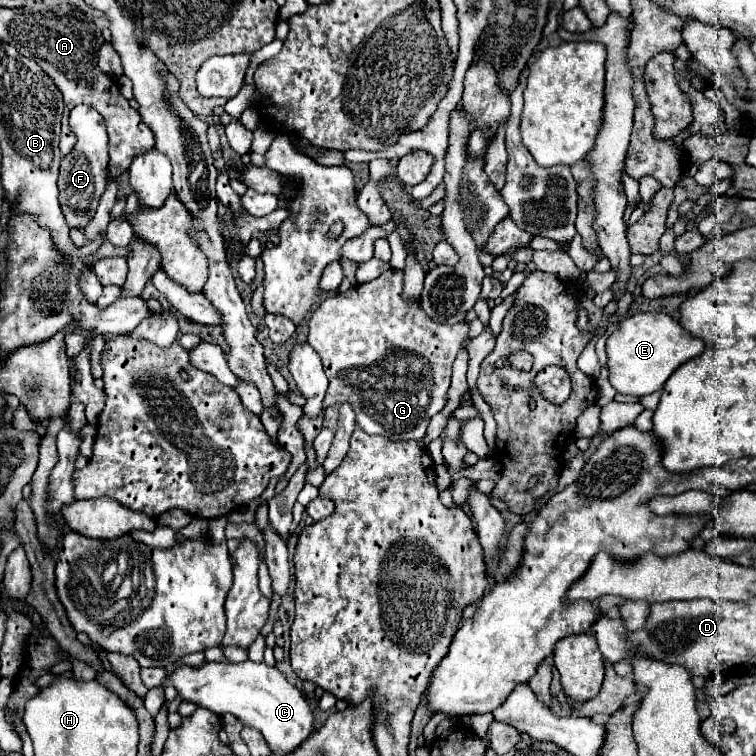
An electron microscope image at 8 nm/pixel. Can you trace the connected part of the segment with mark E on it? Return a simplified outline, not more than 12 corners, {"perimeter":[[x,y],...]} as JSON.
{"perimeter":[[640,312],[606,340],[620,394],[662,390],[706,350],[664,312]]}

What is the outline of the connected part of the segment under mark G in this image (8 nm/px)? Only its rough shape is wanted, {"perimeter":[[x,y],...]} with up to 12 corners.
{"perimeter":[[402,270],[324,298],[308,342],[364,432],[420,440],[470,326]]}

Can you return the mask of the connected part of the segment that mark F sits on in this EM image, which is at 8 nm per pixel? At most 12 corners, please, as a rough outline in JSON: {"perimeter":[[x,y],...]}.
{"perimeter":[[90,106],[70,112],[60,206],[84,228],[106,186],[108,136]]}

